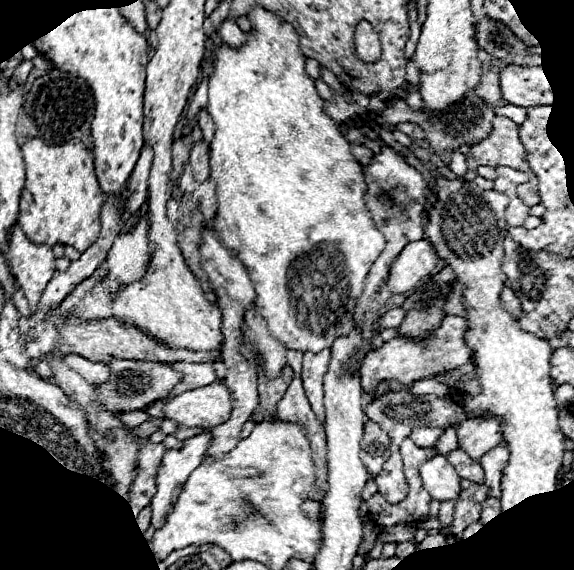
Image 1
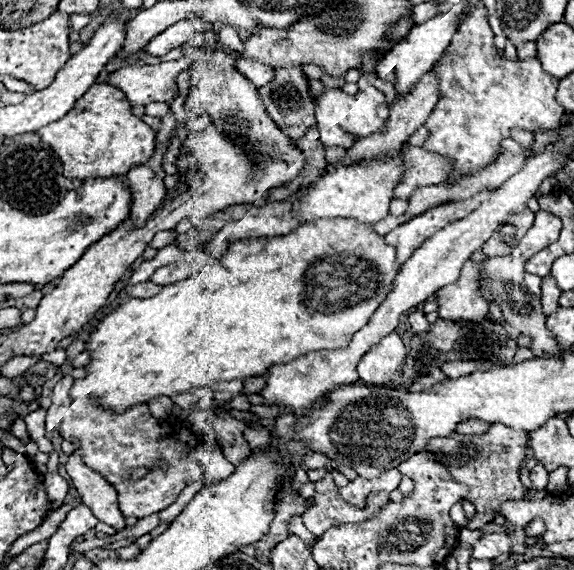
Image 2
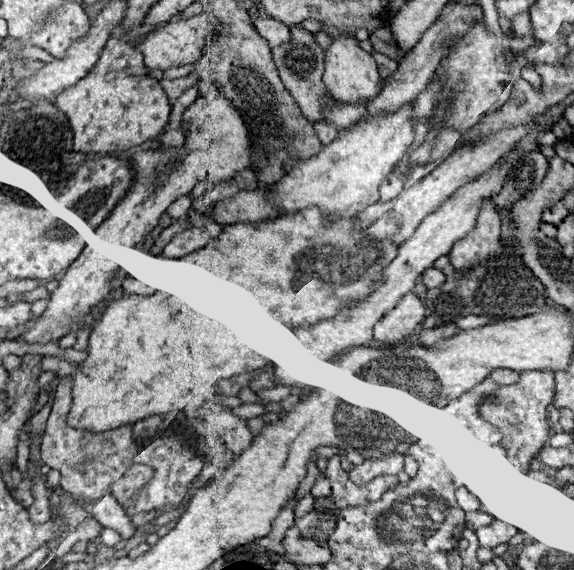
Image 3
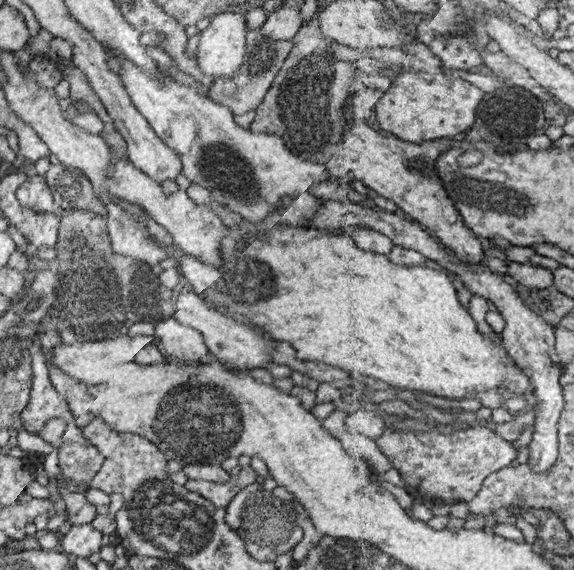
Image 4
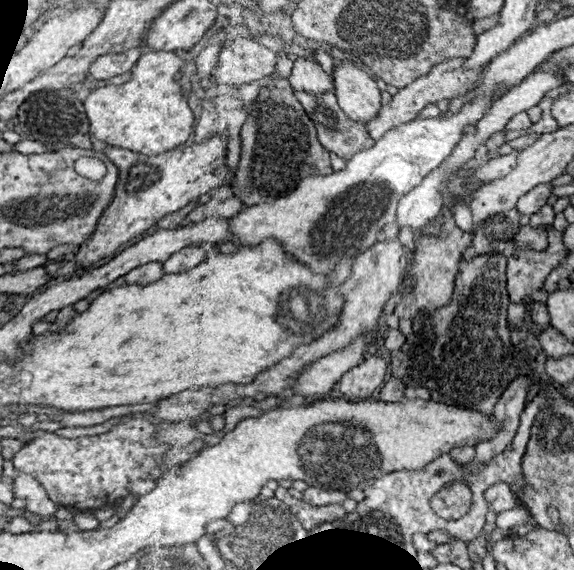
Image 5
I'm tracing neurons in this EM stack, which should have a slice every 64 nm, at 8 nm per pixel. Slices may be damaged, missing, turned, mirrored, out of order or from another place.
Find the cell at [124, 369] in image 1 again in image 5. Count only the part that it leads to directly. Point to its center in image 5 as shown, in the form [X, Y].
[341, 135]

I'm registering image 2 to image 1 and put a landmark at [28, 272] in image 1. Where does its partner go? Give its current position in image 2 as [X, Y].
[139, 74]

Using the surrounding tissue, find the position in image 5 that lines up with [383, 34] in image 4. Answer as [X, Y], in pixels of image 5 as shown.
[207, 69]

